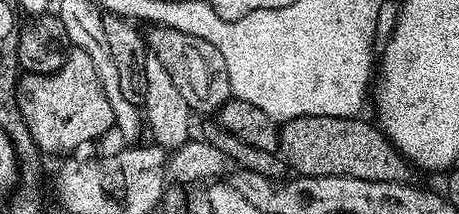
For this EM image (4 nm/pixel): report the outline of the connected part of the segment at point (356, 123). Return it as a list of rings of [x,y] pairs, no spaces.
[[[298,117],[282,122],[279,153],[301,177],[345,175],[353,179],[373,179],[373,183],[407,183],[413,166],[402,157],[378,124],[353,117]]]

